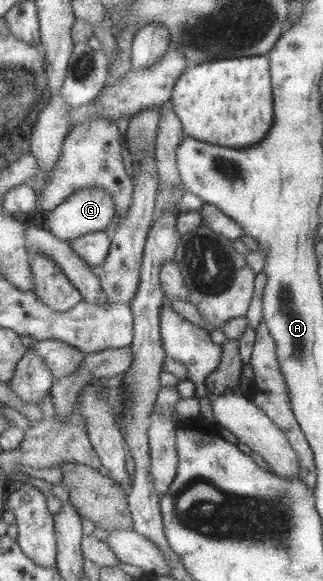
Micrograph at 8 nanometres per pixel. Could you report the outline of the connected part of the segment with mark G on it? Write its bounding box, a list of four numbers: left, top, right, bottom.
[47,189,116,244]

